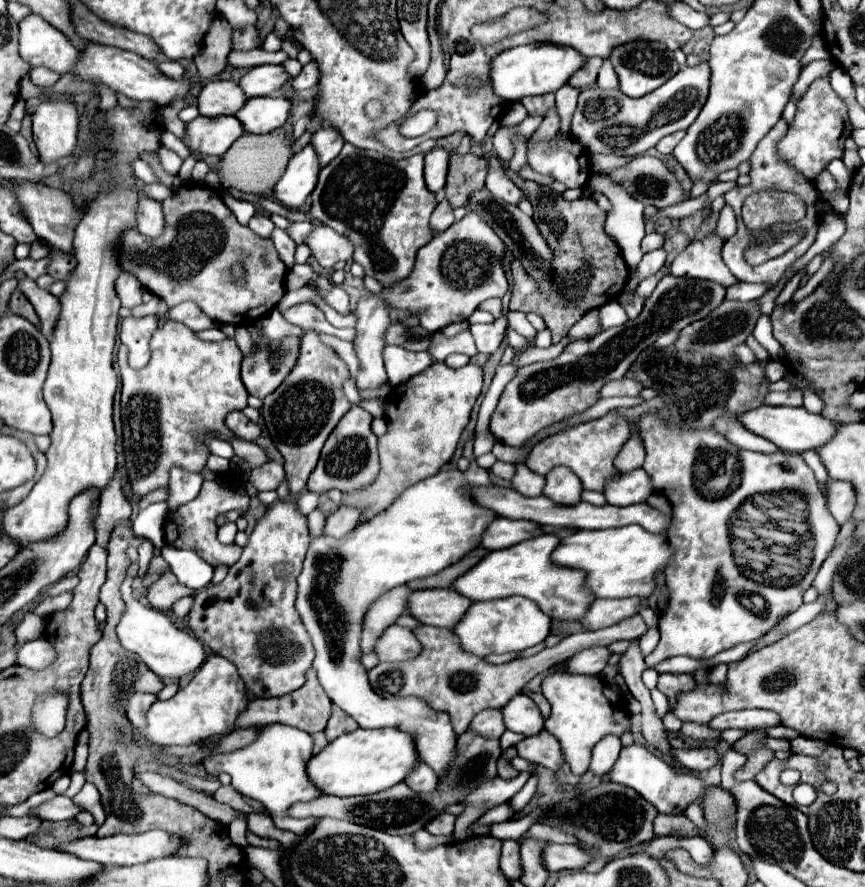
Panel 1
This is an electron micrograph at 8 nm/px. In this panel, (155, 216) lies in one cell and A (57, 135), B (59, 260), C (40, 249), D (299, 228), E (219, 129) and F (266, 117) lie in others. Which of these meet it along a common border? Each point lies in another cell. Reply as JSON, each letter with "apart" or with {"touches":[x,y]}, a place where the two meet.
{"A":"apart","B":"apart","C":"apart","D":"apart","E":"apart","F":"apart"}

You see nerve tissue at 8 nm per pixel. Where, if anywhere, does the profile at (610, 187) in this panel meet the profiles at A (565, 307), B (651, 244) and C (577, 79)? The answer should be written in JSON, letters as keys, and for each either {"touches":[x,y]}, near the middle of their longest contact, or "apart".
{"A":{"touches":[615,243]},"B":{"touches":[640,244]},"C":"apart"}

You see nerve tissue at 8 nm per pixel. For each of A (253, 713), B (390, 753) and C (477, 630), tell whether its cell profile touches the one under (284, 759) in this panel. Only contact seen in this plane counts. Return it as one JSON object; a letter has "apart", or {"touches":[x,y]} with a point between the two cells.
{"A":{"touches":[289,725]},"B":{"touches":[309,776]},"C":"apart"}

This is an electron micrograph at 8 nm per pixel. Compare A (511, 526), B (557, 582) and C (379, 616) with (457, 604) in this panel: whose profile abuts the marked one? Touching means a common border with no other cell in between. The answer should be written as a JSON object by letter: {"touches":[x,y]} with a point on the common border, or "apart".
{"A":"apart","B":{"touches":[461,593]},"C":{"touches":[408,601]}}

